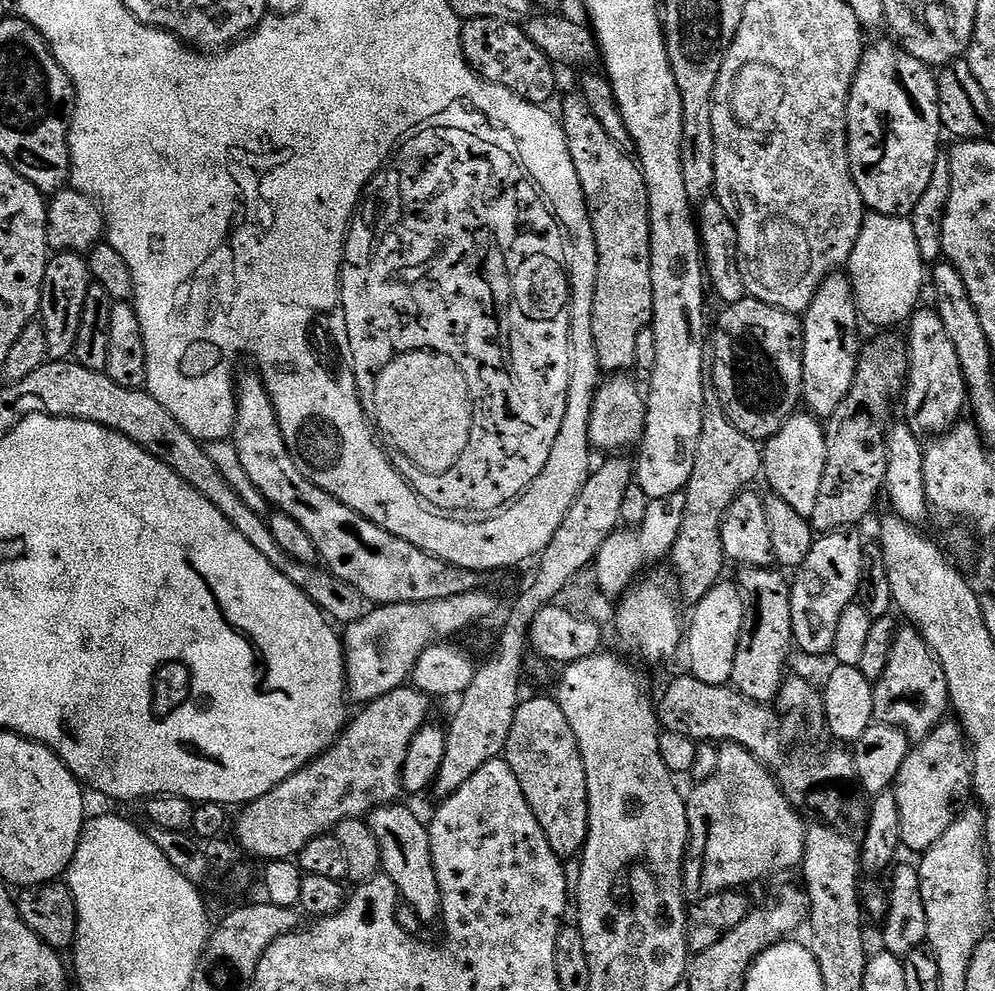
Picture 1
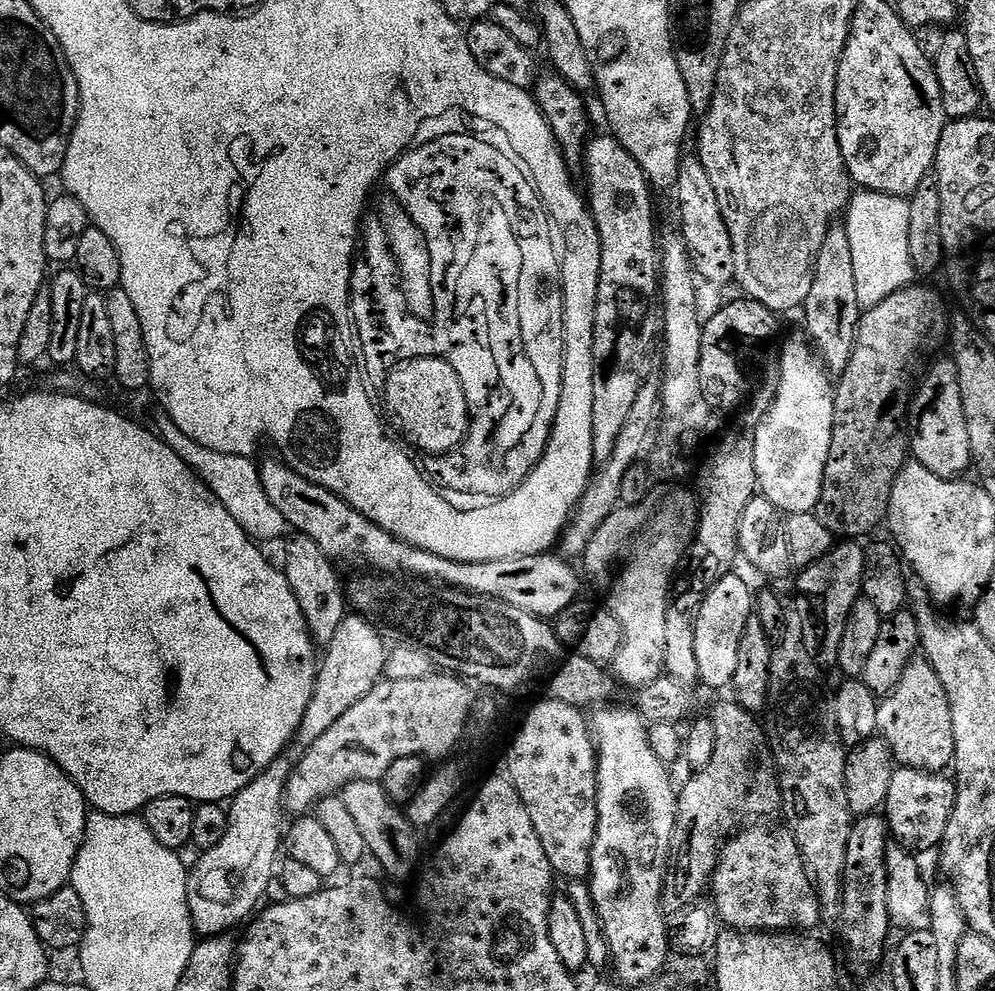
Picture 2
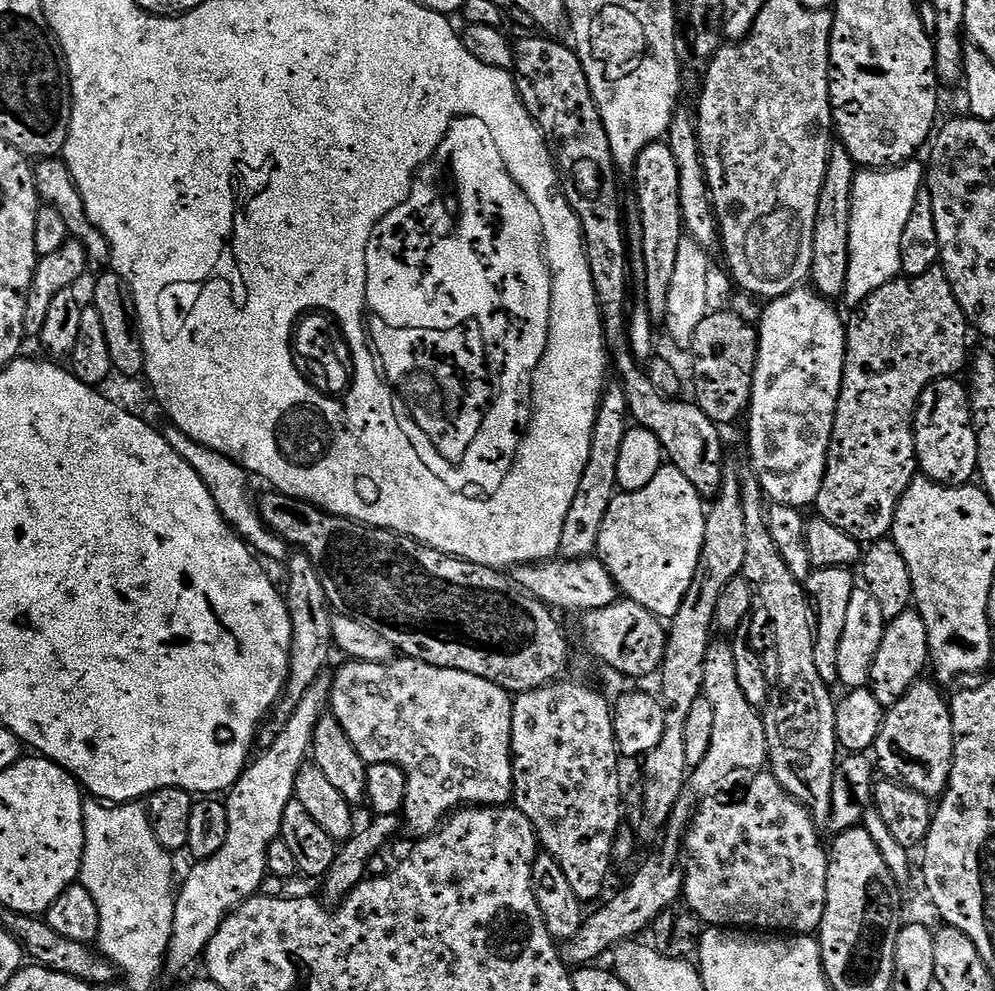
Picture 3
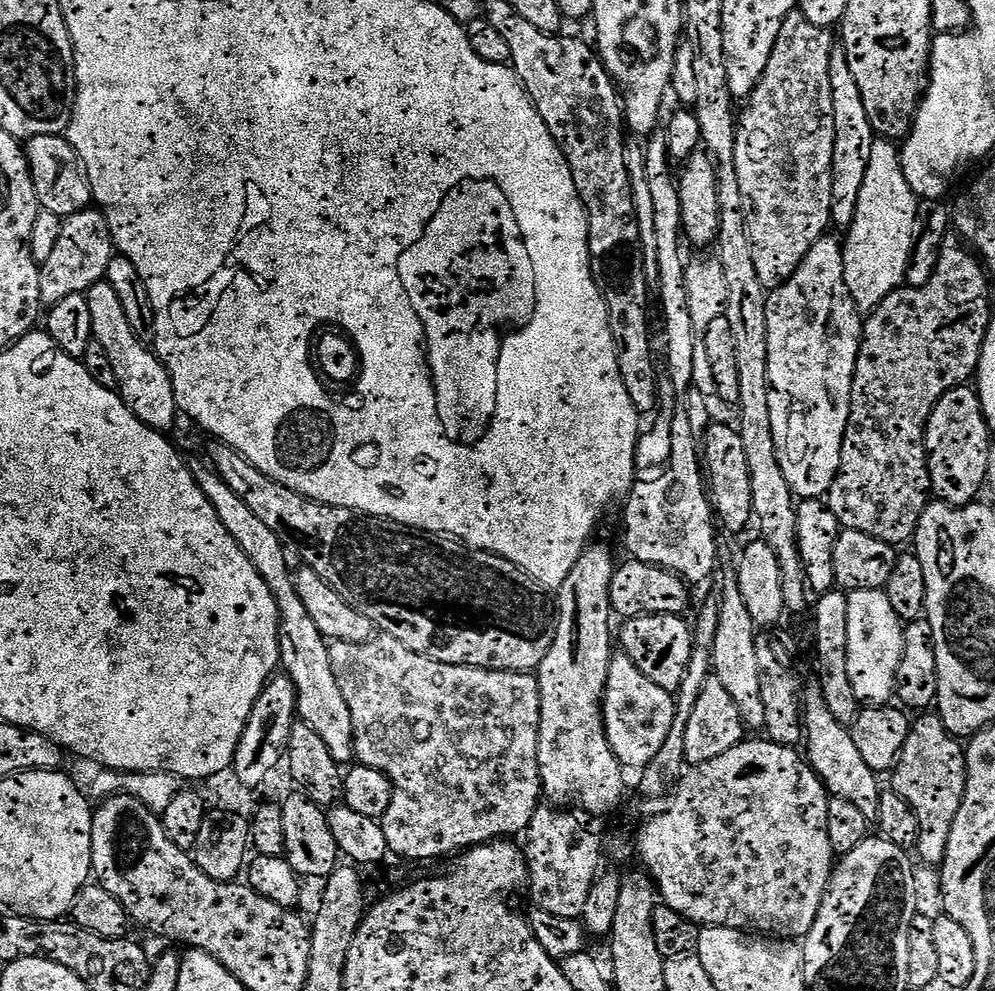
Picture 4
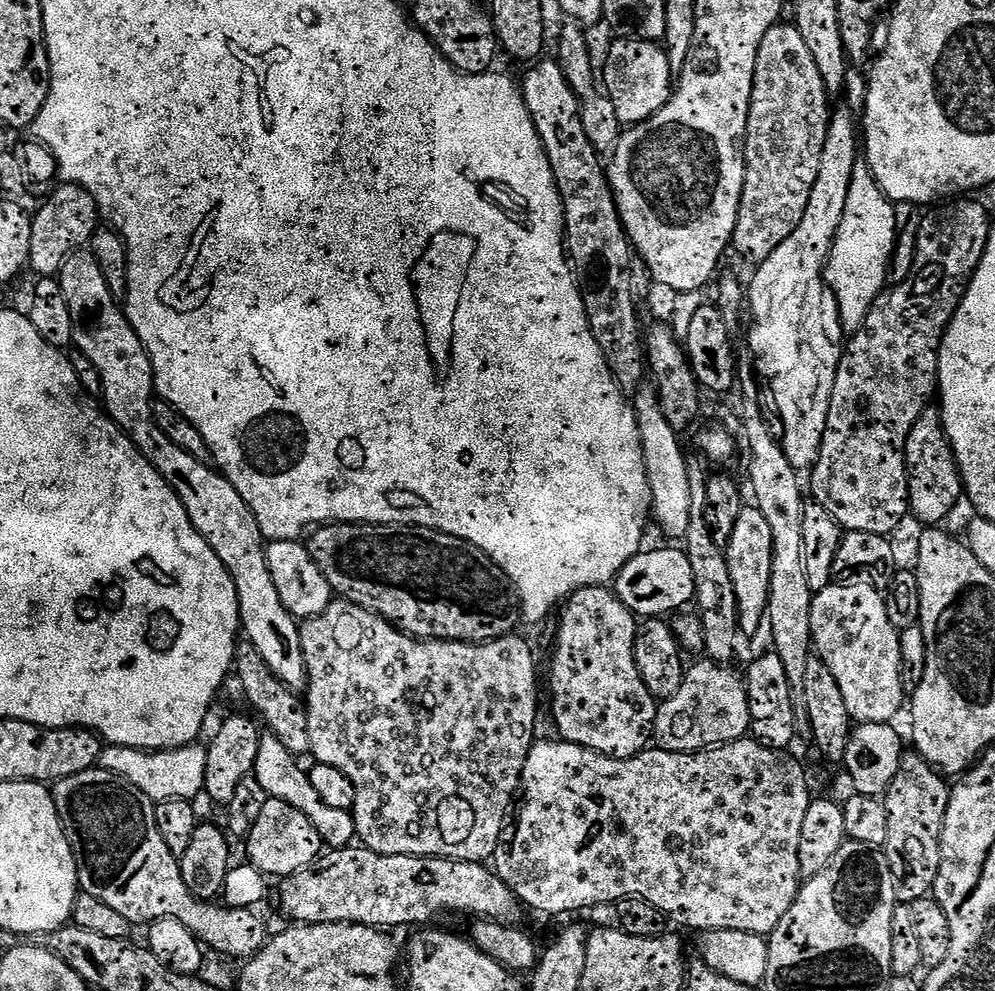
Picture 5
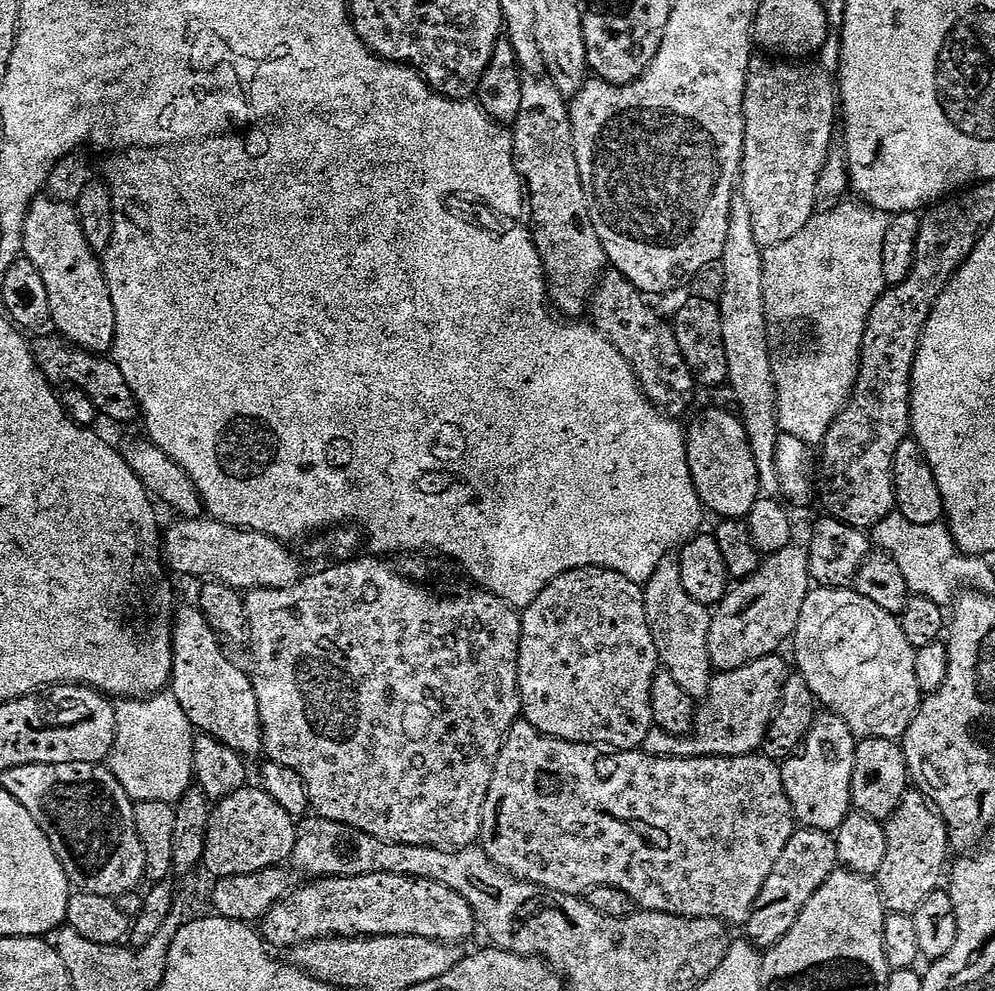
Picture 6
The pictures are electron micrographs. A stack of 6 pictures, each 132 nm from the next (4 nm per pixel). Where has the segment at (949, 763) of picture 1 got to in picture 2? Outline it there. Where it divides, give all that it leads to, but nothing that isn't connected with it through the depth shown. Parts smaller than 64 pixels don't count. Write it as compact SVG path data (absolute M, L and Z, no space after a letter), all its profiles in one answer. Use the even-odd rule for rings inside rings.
M897 767L890 778L890 790L884 799L882 815L888 825L891 839L909 854L939 849L944 842L950 814L956 801L955 779L938 772L923 772L913 768Z

